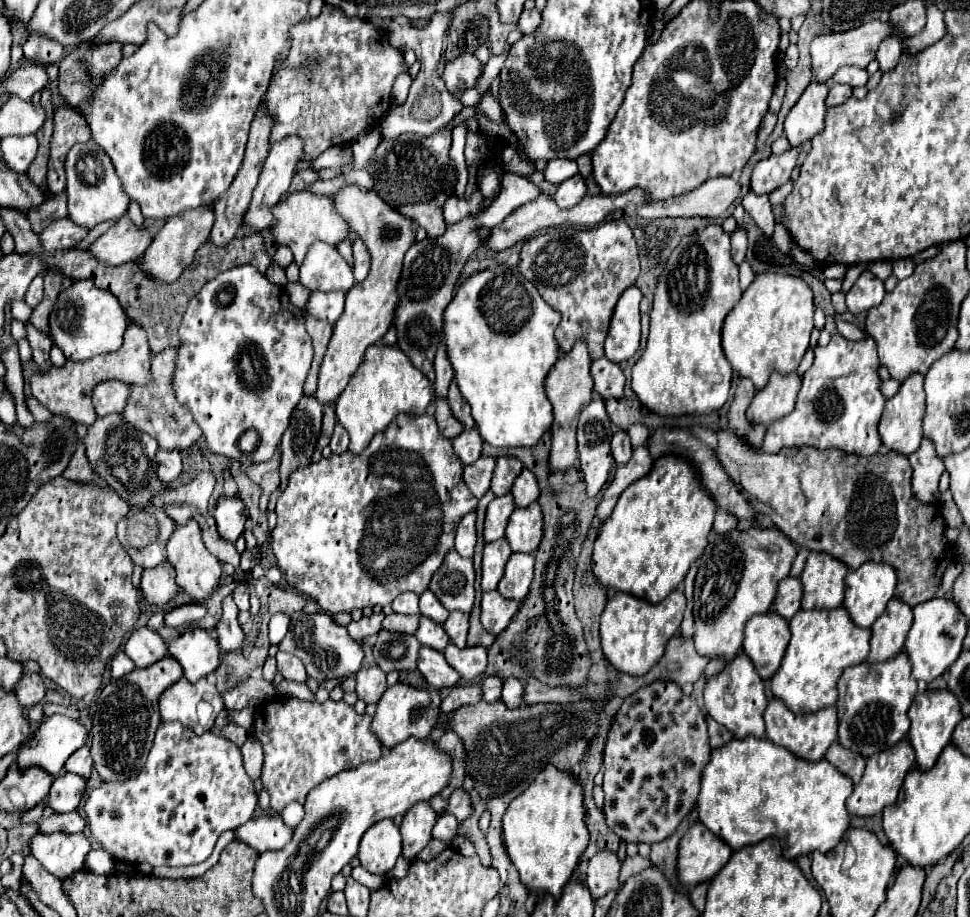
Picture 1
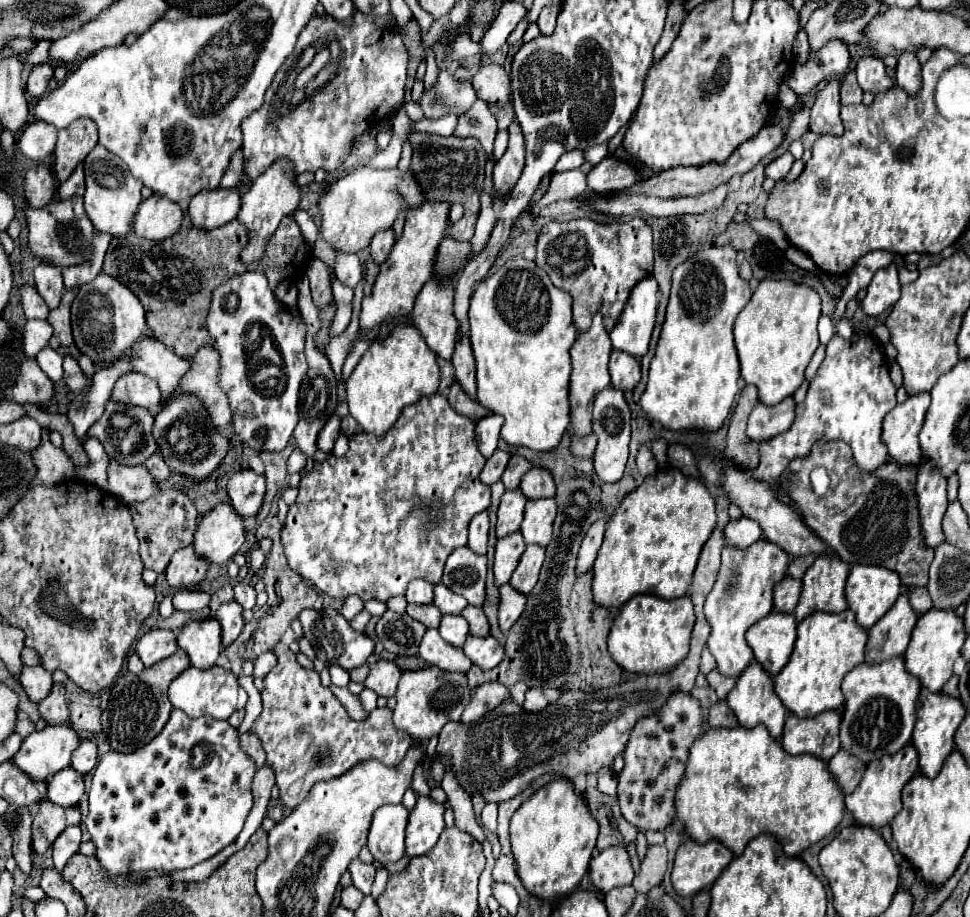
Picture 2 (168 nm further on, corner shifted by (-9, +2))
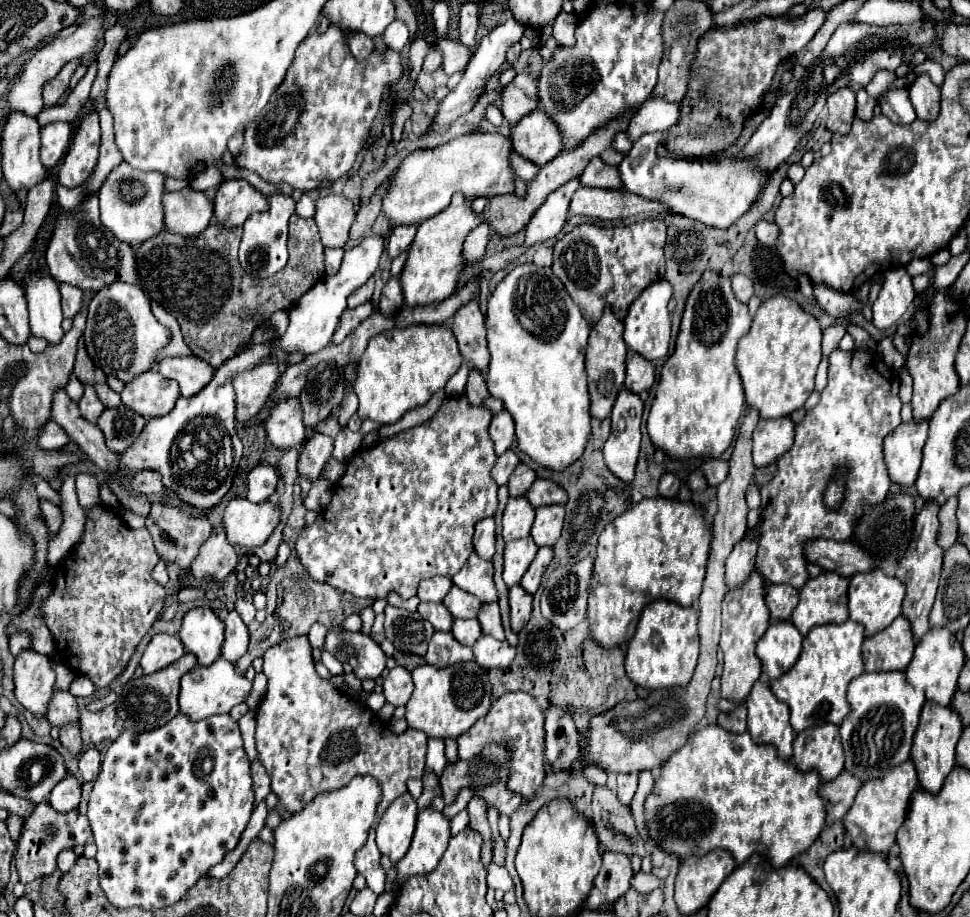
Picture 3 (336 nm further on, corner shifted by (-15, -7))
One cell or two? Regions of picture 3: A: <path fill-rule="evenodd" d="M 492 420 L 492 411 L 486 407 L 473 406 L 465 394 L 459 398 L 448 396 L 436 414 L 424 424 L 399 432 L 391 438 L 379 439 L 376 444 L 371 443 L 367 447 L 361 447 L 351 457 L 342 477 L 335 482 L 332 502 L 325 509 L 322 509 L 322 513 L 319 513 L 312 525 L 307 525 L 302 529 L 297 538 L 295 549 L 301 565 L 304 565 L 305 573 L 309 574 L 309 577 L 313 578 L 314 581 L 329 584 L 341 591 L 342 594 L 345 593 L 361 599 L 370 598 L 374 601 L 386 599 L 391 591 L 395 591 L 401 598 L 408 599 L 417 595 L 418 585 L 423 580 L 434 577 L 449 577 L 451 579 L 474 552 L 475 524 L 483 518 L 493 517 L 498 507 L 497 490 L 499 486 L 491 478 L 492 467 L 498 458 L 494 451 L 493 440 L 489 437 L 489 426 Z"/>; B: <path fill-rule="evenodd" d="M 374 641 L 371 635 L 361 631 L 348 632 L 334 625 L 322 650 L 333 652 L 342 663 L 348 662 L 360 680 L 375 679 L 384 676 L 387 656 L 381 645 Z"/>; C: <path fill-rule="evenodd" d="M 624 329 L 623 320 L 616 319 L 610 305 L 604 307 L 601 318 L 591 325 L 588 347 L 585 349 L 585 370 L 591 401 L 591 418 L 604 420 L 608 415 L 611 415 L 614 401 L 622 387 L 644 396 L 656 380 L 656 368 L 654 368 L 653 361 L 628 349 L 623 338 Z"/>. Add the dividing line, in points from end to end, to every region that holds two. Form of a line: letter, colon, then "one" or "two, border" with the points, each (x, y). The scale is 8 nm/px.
A: one
B: one
C: two, border (628, 349), (624, 363), (623, 386)

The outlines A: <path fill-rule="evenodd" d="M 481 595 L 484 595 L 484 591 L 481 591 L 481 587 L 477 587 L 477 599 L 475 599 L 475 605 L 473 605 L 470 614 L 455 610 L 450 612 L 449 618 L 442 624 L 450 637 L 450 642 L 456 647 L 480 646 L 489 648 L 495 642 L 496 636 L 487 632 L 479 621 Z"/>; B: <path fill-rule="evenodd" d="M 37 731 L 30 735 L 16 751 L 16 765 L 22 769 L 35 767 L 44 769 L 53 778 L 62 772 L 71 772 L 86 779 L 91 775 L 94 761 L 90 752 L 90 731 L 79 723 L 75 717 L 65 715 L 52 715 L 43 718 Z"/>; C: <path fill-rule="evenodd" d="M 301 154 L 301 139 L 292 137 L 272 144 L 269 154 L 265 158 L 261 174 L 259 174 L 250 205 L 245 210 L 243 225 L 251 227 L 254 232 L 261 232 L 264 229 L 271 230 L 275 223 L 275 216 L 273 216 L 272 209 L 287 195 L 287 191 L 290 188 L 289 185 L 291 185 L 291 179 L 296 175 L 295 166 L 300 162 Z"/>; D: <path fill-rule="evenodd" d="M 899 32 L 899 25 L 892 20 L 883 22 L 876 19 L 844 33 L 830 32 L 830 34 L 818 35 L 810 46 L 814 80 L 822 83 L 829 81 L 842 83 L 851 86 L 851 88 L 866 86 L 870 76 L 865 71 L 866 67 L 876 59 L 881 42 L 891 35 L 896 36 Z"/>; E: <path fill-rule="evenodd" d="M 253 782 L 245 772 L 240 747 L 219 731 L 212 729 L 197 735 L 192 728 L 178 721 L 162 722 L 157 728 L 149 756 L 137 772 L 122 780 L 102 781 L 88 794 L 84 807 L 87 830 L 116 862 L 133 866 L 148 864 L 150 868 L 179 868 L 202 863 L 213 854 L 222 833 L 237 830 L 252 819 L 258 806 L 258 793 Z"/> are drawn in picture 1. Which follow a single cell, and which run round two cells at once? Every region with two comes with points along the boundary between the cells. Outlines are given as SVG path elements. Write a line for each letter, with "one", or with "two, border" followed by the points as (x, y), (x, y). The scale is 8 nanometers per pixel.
A: two, border (470, 614), (469, 628), (465, 640), (466, 645)
B: two, border (88, 744), (85, 743), (80, 746), (64, 762), (63, 770)
C: one
D: two, border (865, 69), (853, 65), (844, 65), (832, 75), (831, 80)
E: one

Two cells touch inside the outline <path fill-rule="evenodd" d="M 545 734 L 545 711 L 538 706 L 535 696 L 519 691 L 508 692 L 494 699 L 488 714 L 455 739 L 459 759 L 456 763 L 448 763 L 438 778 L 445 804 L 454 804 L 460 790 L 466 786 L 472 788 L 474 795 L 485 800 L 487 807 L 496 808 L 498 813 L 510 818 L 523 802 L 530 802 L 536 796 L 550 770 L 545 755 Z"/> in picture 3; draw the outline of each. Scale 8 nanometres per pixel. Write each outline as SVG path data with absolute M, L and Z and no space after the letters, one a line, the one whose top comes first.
M519 691L494 699L488 714L455 741L459 760L477 758L488 745L502 746L509 753L507 788L527 803L542 788L550 770L545 755L545 734L545 711L538 706L535 696Z
M488 745L482 749L477 758L470 760L457 760L456 763L448 763L448 767L438 778L441 795L445 804L454 804L460 790L465 786L473 790L474 795L485 800L487 807L496 808L498 813L511 817L523 804L522 797L514 794L507 788L509 753L502 746Z

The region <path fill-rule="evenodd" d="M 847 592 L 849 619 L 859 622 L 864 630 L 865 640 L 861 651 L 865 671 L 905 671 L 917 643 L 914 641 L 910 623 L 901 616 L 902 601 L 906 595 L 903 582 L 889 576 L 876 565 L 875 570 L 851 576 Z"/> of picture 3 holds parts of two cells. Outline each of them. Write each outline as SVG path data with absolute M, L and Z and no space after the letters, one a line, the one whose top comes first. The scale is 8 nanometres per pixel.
M877 565L875 570L851 576L847 592L849 619L862 625L864 637L874 636L901 616L902 601L906 595L905 585L898 578L883 572Z
M899 616L891 626L865 637L861 648L865 671L905 671L916 644L910 623L904 616Z

